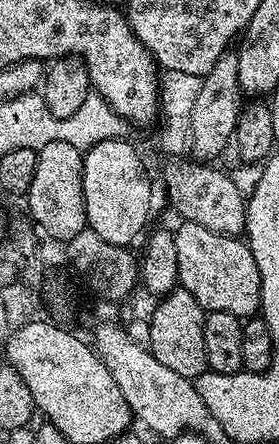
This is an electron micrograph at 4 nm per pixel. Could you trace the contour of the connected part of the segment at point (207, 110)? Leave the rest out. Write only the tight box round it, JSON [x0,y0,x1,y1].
[188,51,243,162]

